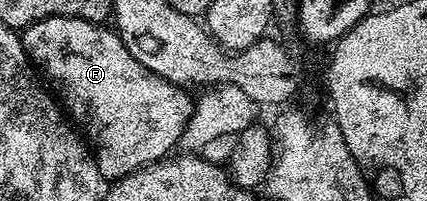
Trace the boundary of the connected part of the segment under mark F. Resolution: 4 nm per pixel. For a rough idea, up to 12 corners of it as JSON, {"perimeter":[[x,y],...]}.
{"perimeter":[[109,27],[20,39],[102,178],[170,156],[195,101]]}

